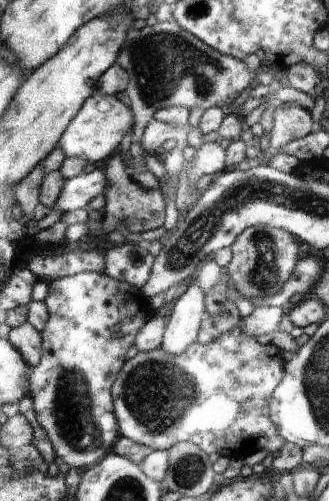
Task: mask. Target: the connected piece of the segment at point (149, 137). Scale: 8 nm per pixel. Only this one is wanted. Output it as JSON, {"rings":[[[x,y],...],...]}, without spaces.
{"rings":[[[153,119],[150,124],[146,125],[141,137],[141,146],[144,147],[146,154],[158,153],[166,141],[172,139],[176,143],[186,145],[186,136],[192,131],[193,126],[186,121],[184,127],[172,127],[166,123],[160,123]]]}

